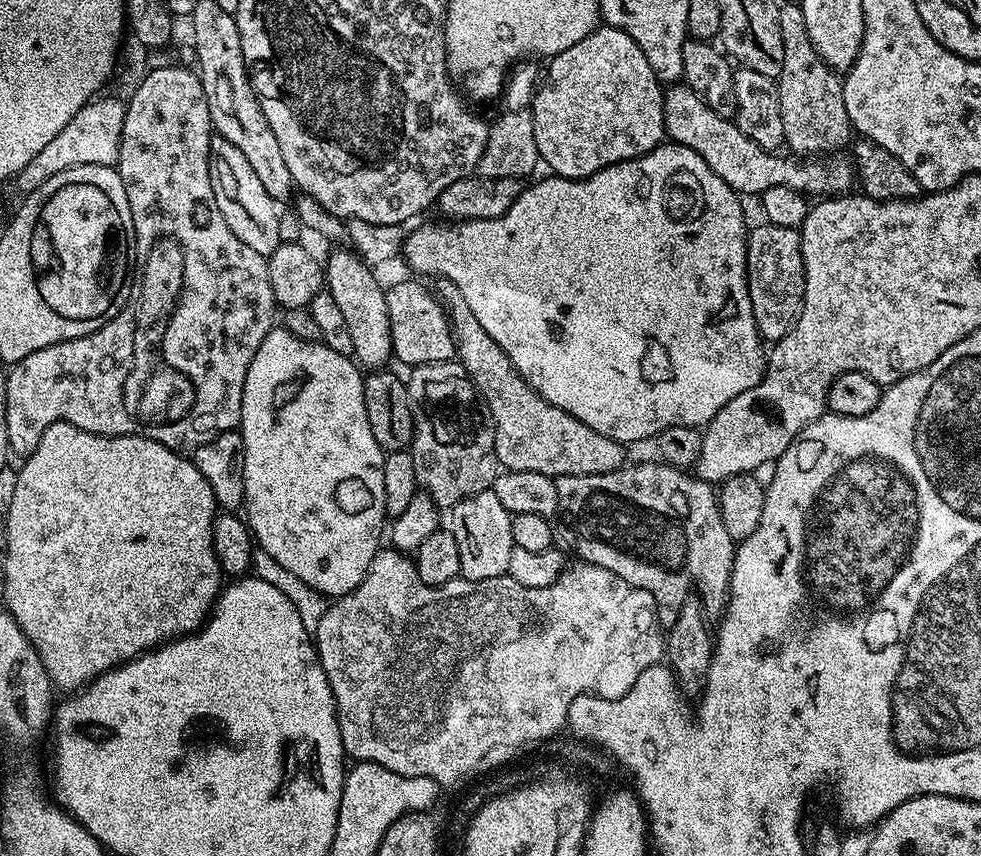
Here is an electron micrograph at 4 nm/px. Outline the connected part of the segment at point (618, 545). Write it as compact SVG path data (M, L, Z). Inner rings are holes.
M629 463L606 474L555 477L559 519L564 519L568 536L580 555L577 557L583 563L602 566L633 588L650 593L661 613L676 614L690 596L688 587L694 584L699 590L703 611L709 617L719 617L728 606L737 541L732 540L730 534L726 534L726 526L722 526L717 489L683 468L655 463Z

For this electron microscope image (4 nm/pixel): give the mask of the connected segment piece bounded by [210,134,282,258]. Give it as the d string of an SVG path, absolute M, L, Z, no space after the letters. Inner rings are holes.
M213 135L210 158L211 186L227 226L250 250L255 250L265 258L272 256L282 243L280 218L277 201L266 192L254 168L244 157L244 153L220 135Z

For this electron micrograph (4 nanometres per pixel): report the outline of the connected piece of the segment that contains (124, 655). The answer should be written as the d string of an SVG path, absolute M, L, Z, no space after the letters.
M58 422L40 435L33 448L36 449L29 454L28 461L19 465L18 486L14 489L14 502L10 502L6 517L8 553L2 561L2 578L6 582L6 590L2 593L3 607L15 618L18 626L22 626L26 638L30 638L53 685L72 694L91 684L103 672L109 672L167 641L189 635L205 623L222 591L220 563L212 545L212 522L218 515L218 505L210 490L210 482L202 478L189 457L188 460L184 457L187 455L145 436L99 436L73 424Z

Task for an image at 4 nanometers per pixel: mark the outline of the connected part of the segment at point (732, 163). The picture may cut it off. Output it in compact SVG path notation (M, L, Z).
M683 82L673 83L664 93L664 131L671 143L694 150L694 154L698 154L698 158L702 158L702 162L737 194L759 194L770 190L770 186L790 186L808 198L831 198L847 193L851 189L848 187L854 184L854 164L849 157L847 160L847 155L787 160L783 154L758 146L729 117L710 110L703 98Z

